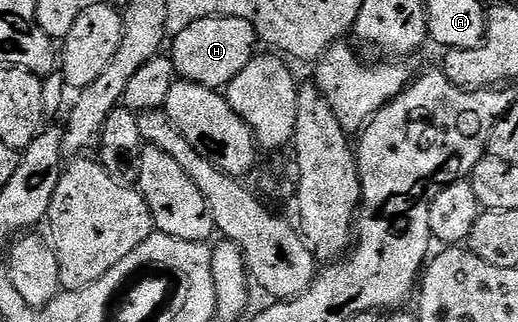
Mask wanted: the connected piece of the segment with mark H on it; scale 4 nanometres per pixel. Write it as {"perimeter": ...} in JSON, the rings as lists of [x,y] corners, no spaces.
{"perimeter":[[[212,17],[191,23],[187,31],[172,38],[171,60],[174,74],[182,81],[199,83],[208,89],[224,90],[251,63],[258,48],[257,32],[247,19],[238,17]]]}

